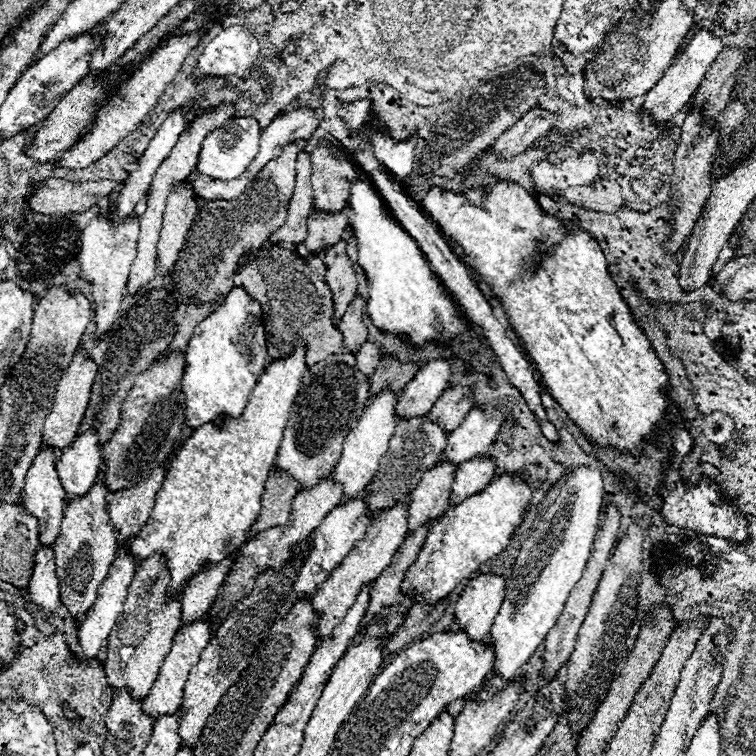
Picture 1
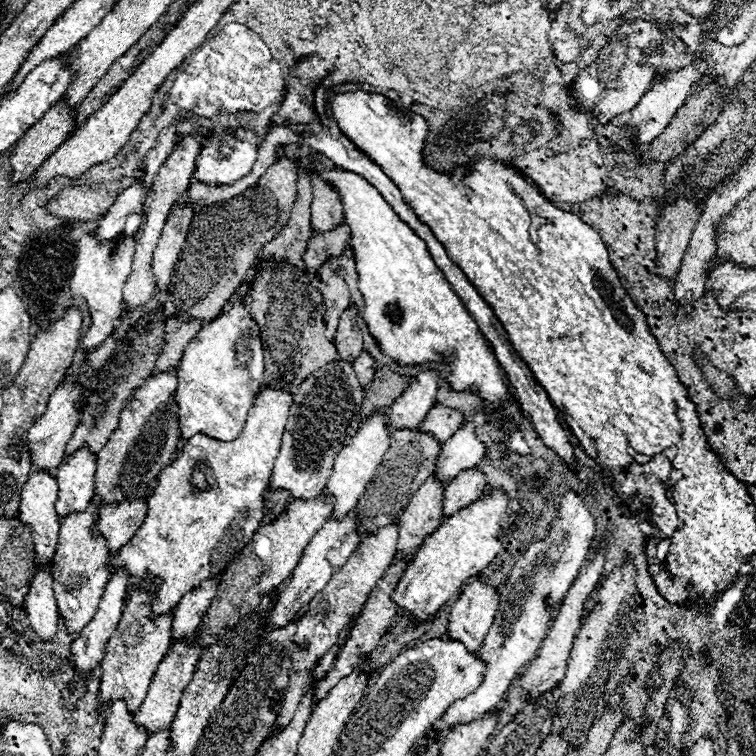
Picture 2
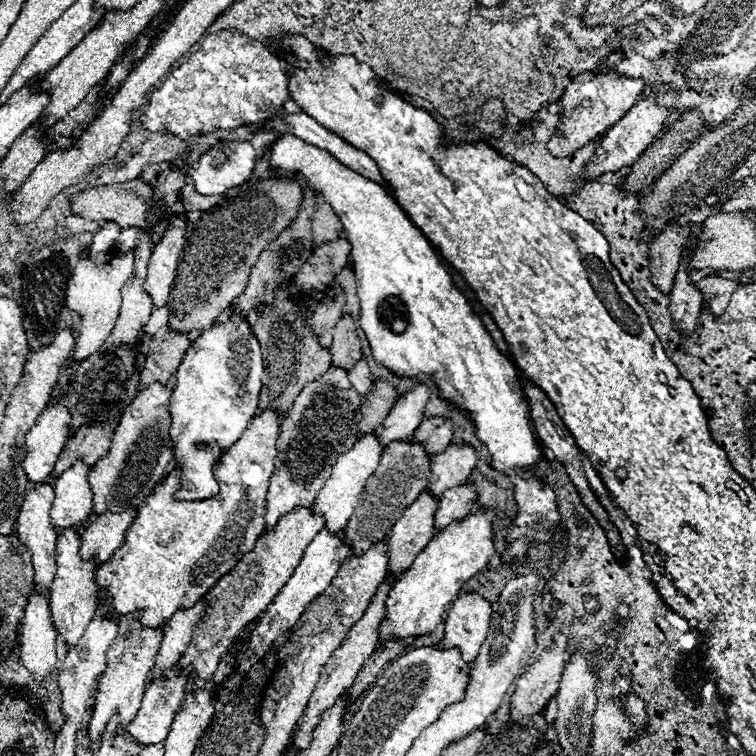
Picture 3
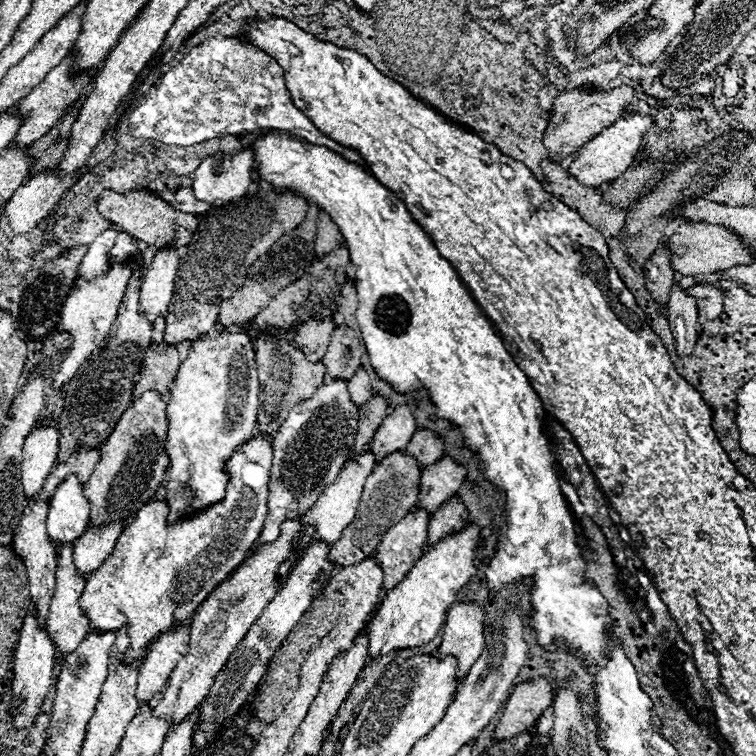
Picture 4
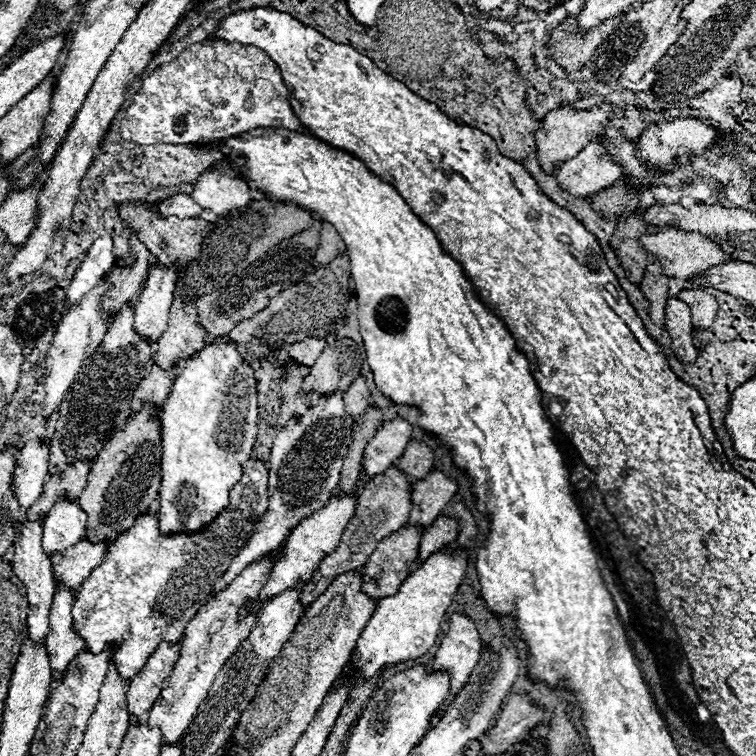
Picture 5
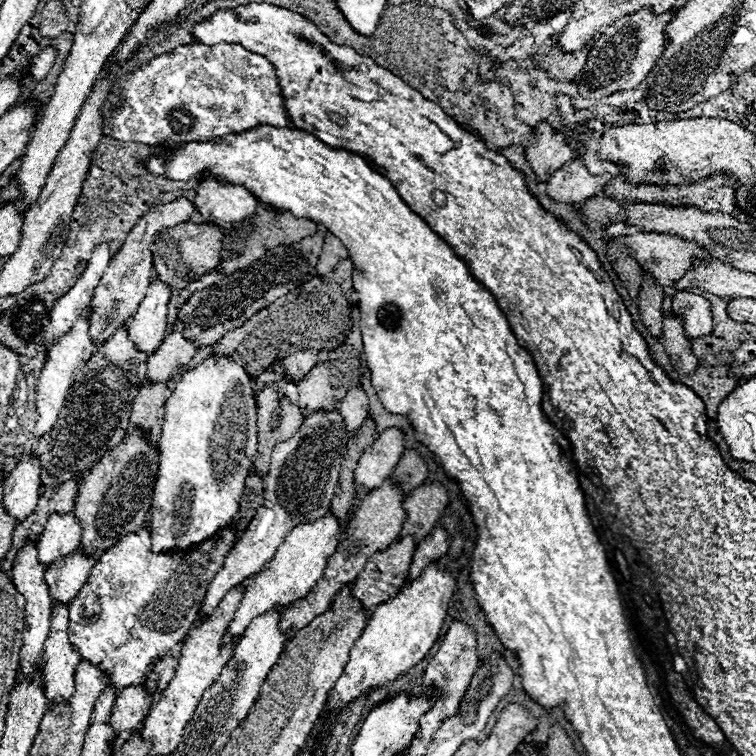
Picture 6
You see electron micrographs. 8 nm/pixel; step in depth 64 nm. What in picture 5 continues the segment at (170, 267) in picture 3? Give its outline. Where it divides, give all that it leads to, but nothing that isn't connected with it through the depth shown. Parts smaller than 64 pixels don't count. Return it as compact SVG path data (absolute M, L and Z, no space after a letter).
M158 262L150 266L144 288L136 298L136 332L148 336L152 342L164 332L172 294L176 288L176 270L162 268Z

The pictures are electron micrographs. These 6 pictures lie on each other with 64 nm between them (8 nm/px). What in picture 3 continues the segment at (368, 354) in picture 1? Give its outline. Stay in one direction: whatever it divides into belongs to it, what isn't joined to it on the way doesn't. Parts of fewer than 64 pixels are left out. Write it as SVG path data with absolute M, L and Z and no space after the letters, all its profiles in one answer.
M360 358L354 368L350 370L350 376L352 376L352 384L356 388L356 392L360 392L360 396L364 398L372 386L372 374L370 374L370 366L366 362L366 358Z

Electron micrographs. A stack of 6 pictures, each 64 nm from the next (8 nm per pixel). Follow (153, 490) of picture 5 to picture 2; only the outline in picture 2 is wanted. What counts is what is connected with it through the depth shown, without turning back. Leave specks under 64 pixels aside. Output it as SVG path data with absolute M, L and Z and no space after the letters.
M178 368L168 372L150 376L138 386L132 398L124 404L118 420L118 428L110 436L108 444L98 452L98 468L96 468L96 494L100 496L102 504L112 504L116 500L124 500L128 496L140 498L148 492L148 488L156 486L158 474L172 464L176 456L176 444L180 440L180 422L178 422L178 404L176 404L176 388L178 388Z

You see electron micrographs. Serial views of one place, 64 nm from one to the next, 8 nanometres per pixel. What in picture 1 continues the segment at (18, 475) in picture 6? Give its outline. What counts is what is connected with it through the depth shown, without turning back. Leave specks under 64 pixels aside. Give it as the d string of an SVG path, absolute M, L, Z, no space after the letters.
M78 348L72 364L68 366L68 372L64 372L64 380L60 380L60 388L56 392L54 408L48 414L48 420L44 422L44 432L42 432L44 444L54 444L54 448L58 452L62 452L62 448L66 448L74 440L74 436L80 428L80 422L84 418L84 412L88 408L88 402L90 402L90 390L92 390L96 372L98 372L96 360L90 358L86 348Z

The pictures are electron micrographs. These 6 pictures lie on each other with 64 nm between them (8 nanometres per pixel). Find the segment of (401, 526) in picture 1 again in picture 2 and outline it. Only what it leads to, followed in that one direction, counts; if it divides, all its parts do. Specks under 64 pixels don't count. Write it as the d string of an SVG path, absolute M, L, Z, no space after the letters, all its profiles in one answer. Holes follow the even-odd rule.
M398 520L378 528L376 534L368 534L356 548L356 552L352 552L352 556L346 560L344 566L340 566L330 582L324 586L324 590L320 590L310 604L306 606L306 614L304 618L298 622L298 634L296 634L296 644L302 646L300 652L296 652L296 668L292 670L290 676L290 686L288 692L282 700L282 708L276 720L276 726L284 728L288 726L288 720L294 716L300 696L304 694L306 686L310 684L312 678L312 668L316 666L316 660L334 644L338 630L344 628L344 624L348 624L352 620L354 614L358 614L364 606L364 602L368 600L368 594L372 592L372 588L376 586L376 582L384 576L384 572L390 568L394 556L396 556L396 544L398 544L398 532L400 532L400 524ZM304 640L308 640L308 646L304 644Z

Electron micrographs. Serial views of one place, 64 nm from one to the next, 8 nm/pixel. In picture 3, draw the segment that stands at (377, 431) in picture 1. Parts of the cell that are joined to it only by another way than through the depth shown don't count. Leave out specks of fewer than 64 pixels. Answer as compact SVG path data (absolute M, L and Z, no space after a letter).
M368 432L368 434L360 436L354 442L354 446L336 460L336 464L332 466L332 476L326 480L324 488L320 490L320 496L314 502L316 512L324 512L326 528L330 532L340 532L342 528L346 528L346 524L352 518L354 508L356 508L356 504L360 500L360 494L364 492L364 484L374 474L382 454L384 454L384 448L380 446L376 432Z

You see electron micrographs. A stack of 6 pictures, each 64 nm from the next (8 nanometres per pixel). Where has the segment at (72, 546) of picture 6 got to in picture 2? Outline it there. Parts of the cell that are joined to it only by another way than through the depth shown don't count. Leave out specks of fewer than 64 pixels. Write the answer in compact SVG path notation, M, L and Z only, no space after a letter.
M88 446L78 448L70 458L66 458L58 470L58 516L64 518L68 512L78 512L88 506L88 498L94 494L94 474L96 474L96 454Z

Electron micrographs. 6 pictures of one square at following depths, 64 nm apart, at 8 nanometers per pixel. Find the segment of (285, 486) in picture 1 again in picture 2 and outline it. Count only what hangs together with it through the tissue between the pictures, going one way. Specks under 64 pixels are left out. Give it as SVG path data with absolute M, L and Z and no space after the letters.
M268 486L268 490L264 492L264 506L266 506L266 524L272 524L274 520L278 520L286 508L288 508L288 498L290 498L290 492L288 490L272 490Z

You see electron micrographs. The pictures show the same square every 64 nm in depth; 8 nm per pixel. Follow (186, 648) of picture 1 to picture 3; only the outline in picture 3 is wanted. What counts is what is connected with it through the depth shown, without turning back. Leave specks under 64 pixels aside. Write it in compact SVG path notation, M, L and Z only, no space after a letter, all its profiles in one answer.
M176 664L170 674L154 680L148 688L146 688L146 694L144 694L144 700L142 700L142 706L138 710L138 714L134 716L134 720L128 724L128 732L132 732L132 736L136 736L136 740L140 740L140 744L154 744L154 742L164 742L166 736L168 736L168 730L174 722L174 716L176 712L180 710L180 704L182 704L182 698L184 698L184 692L186 692L186 682L188 682L188 676L190 676L190 670L192 666L188 664L186 668L182 668L180 672L180 664Z

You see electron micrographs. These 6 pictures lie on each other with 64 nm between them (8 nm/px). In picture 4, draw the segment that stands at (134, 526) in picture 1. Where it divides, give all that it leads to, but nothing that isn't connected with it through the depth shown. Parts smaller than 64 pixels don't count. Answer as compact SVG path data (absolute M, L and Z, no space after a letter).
M114 520L104 526L90 526L74 542L74 564L80 574L90 574L112 554L118 536L122 534L126 520Z

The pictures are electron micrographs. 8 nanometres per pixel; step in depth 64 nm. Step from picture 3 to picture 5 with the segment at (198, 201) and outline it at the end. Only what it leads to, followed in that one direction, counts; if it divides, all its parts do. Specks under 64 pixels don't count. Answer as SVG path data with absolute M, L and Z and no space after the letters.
M180 192L172 198L166 198L160 202L160 214L162 216L180 216L180 218L194 218L200 216L204 208L192 200L190 194Z

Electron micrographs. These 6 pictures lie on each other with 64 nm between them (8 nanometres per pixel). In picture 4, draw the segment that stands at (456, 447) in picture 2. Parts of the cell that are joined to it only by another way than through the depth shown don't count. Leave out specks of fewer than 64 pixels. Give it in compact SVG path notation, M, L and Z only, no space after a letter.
M442 456L432 466L424 470L422 484L420 484L420 508L428 508L430 514L436 512L436 508L466 480L466 464L454 460L452 456Z

